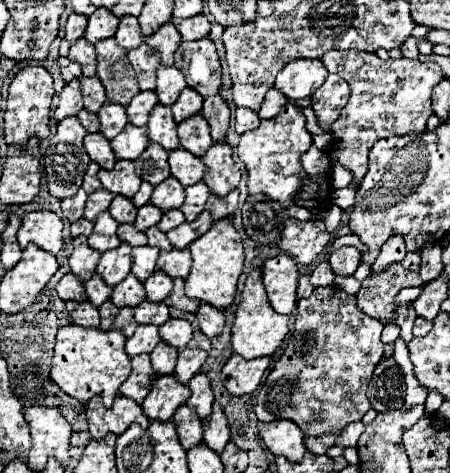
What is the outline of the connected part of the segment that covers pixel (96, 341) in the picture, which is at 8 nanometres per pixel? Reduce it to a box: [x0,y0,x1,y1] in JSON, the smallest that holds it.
[51,325,131,407]

